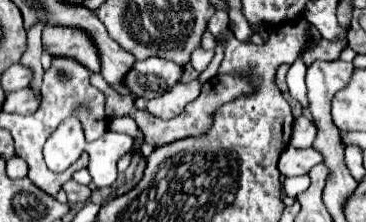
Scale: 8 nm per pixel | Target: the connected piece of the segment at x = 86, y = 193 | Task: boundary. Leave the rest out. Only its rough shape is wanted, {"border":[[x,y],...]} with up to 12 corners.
{"border":[[68,180],[66,190],[70,204],[82,204],[90,198],[88,186]]}

